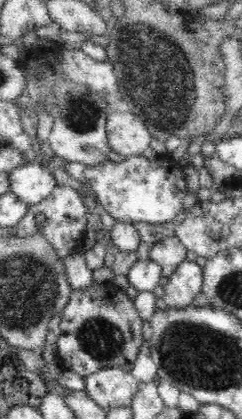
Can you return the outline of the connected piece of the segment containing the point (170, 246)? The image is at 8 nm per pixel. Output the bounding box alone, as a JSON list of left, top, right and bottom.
[149,236,187,291]

